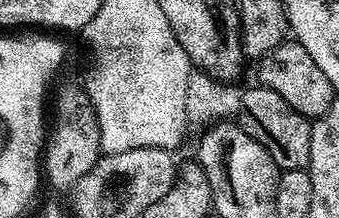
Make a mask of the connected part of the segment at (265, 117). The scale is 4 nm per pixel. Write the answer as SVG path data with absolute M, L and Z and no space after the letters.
M262 86L255 88L244 87L241 98L240 110L237 115L237 123L240 128L253 138L273 158L273 162L280 170L297 170L298 168L310 169L311 155L311 125L312 121L306 116L297 114L281 94L273 94L273 90Z

